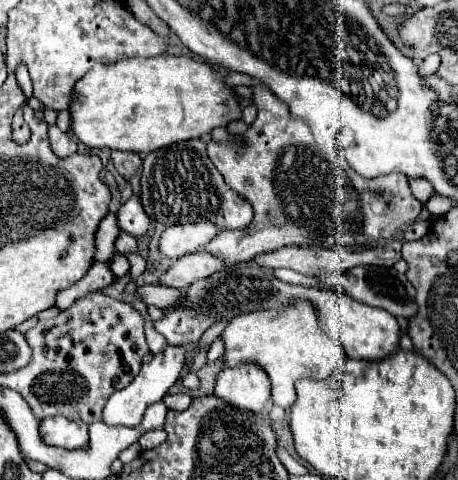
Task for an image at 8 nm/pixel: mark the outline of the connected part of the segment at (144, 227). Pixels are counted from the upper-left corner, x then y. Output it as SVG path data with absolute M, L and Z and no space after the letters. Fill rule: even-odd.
M135 194L121 206L121 210L117 212L117 218L119 218L121 230L135 236L135 238L145 236L149 226L151 226L151 220L145 214L139 196L135 196Z

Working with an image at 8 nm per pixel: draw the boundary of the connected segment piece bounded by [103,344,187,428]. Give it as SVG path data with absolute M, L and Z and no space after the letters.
M167 344L163 352L153 354L153 358L147 364L141 364L139 374L125 388L111 394L111 398L107 400L107 408L103 410L103 422L105 424L123 424L123 426L137 428L143 420L143 414L145 414L147 406L151 406L153 402L159 402L167 394L167 390L177 382L177 378L185 370L185 366L187 366L185 346Z

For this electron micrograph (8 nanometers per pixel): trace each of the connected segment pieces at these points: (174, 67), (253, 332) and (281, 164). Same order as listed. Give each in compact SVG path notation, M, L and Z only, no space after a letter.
M149 56L117 60L89 70L71 100L73 134L89 148L149 154L181 140L201 138L213 128L241 120L243 108L217 66L187 56Z
M299 298L281 310L255 310L233 318L223 330L225 340L225 366L237 366L239 362L259 364L273 382L273 402L281 408L291 408L295 402L295 382L301 378L325 380L345 360L345 348L331 340L319 326L317 310L311 302Z
M253 86L253 102L257 106L257 120L251 124L251 128L243 134L243 140L247 144L245 150L235 150L233 146L223 146L223 144L215 144L215 142L209 142L207 144L207 154L211 158L211 162L215 164L215 168L221 172L221 176L225 178L225 182L235 190L239 192L243 198L247 198L251 204L253 204L253 210L255 210L255 218L253 218L253 224L247 228L247 230L231 230L231 232L221 232L219 236L215 236L207 246L205 250L211 250L211 254L227 254L227 266L233 266L235 262L247 262L251 258L255 258L257 254L263 254L267 250L277 250L281 246L349 246L349 248L367 248L371 244L377 244L377 242L387 242L387 240L393 240L397 230L401 230L403 226L415 222L415 218L419 216L421 212L421 204L415 200L415 196L411 194L409 190L409 178L401 172L393 172L393 174L387 174L387 176L379 176L379 178L363 178L359 176L347 162L345 158L341 156L333 156L329 152L323 152L319 150L319 146L315 144L315 138L313 138L313 132L309 128L309 124L301 118L295 118L291 112L289 112L289 106L275 98L275 94L271 94L269 90L265 90L265 86Z

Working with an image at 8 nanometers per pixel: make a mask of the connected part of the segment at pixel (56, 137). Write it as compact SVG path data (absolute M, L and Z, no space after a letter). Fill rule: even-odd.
M49 126L49 142L57 156L71 156L77 152L77 140L71 134L61 132L57 126Z

